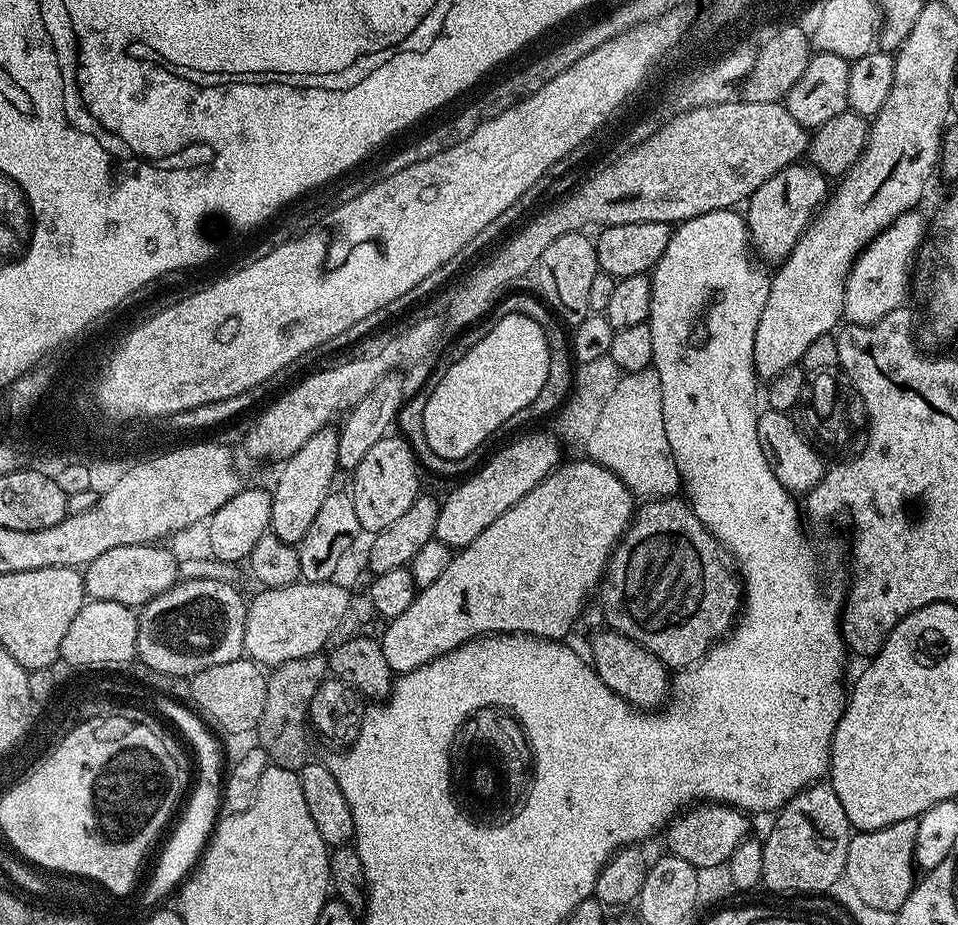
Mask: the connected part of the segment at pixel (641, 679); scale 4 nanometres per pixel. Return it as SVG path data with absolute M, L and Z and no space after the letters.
M603 630L592 640L591 663L596 673L618 694L634 708L641 710L656 710L669 699L670 672L653 652L648 652L638 642L626 638L620 632Z

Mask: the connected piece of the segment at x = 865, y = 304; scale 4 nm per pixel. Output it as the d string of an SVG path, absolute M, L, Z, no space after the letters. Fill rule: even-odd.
M920 210L906 212L890 227L880 232L864 247L852 269L844 291L843 319L850 324L873 324L890 310L901 307L908 296L908 279L912 276L912 259L926 240L926 216Z

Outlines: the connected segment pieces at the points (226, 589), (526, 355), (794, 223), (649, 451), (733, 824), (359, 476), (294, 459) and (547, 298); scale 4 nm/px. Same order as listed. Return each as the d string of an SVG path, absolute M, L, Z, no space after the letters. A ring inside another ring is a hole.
M181 579L170 590L158 594L151 602L143 605L138 612L138 646L136 655L139 663L149 667L150 670L160 671L162 674L182 675L192 677L196 672L206 670L206 666L218 666L218 662L234 662L245 655L244 635L246 626L244 625L244 613L246 611L245 597L240 597L240 592L235 588L235 583L227 580L185 580Z
M526 314L499 317L486 338L482 338L482 342L478 342L470 354L454 362L454 366L446 370L446 378L434 386L434 394L430 394L430 402L426 402L426 410L422 414L422 426L426 442L430 442L430 450L438 454L438 458L467 461L467 456L478 451L511 416L519 417L524 409L532 407L534 398L538 398L546 386L549 366L548 339L534 318L526 318Z
M797 162L778 170L774 178L762 182L746 201L748 235L759 259L783 262L808 228L813 216L820 211L830 195L830 180L808 162Z
M654 368L621 375L584 448L590 460L606 466L635 495L670 498L681 489L682 481L662 421L661 379Z
M697 803L687 810L681 811L669 823L667 851L673 856L690 862L698 870L716 868L727 865L728 859L738 850L742 841L749 839L749 817L739 808L730 808L727 804Z
M389 434L383 436L366 454L366 458L362 458L362 462L358 462L358 466L351 469L352 488L350 487L350 495L354 502L354 510L358 513L358 522L361 529L365 533L375 534L386 530L386 526L390 526L390 522L394 522L401 514L406 514L406 510L410 510L410 506L414 506L417 496L421 495L420 488L420 472L416 453L408 444L408 441L399 434Z
M325 430L314 434L292 456L279 465L280 477L276 488L271 489L270 532L284 543L299 545L301 538L310 530L310 522L318 514L322 502L333 491L332 479L338 473L338 440L335 431Z
M578 231L555 239L534 269L534 277L540 283L539 295L545 305L568 326L581 324L589 316L590 286L594 282L594 274L600 271L593 237L586 235L588 234Z

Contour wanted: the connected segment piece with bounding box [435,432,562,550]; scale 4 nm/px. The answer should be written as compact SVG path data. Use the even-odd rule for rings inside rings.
M532 432L506 445L497 456L490 457L469 480L461 479L461 484L448 497L443 497L435 539L449 544L453 550L462 549L474 542L474 538L478 538L478 534L482 534L482 530L494 522L494 518L506 514L506 510L514 506L518 498L530 494L530 490L534 490L534 486L542 483L561 463L560 448L555 444L557 437L552 436Z

